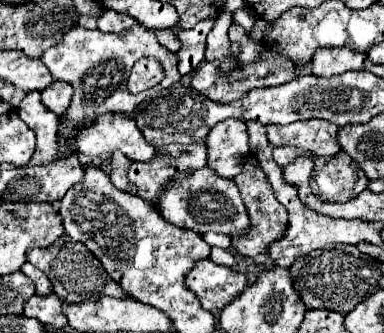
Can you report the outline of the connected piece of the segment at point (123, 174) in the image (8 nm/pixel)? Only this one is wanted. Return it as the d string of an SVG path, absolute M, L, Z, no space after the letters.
M116 151L111 155L111 161L109 161L109 177L111 177L115 187L119 187L119 189L123 189L127 193L135 193L135 185L131 185L127 181L130 164L131 161L125 155L120 151Z

